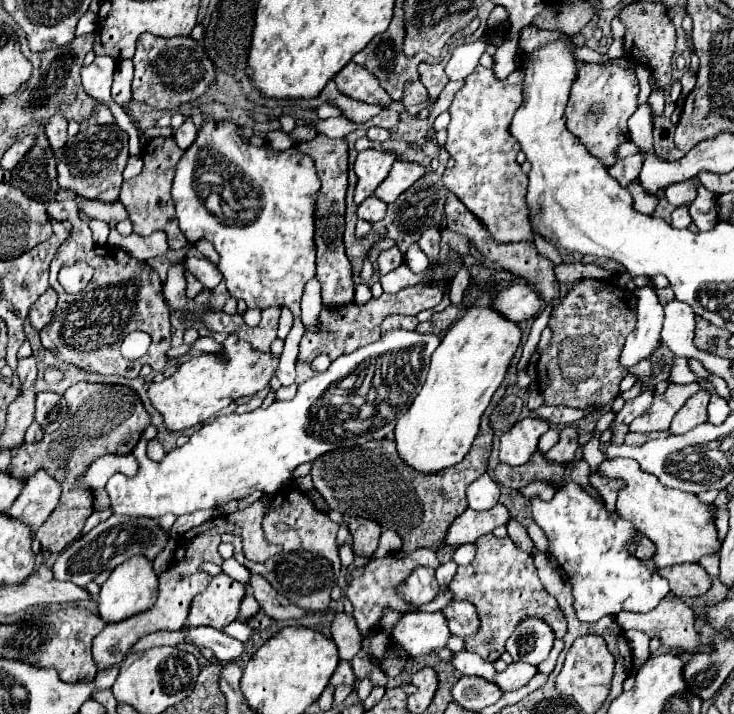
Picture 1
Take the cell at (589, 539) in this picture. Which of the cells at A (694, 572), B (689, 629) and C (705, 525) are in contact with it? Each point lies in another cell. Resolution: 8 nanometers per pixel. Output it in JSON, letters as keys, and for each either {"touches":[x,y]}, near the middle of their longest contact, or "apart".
{"A":{"touches":[666,579]},"B":{"touches":[643,612]},"C":{"touches":[626,519]}}

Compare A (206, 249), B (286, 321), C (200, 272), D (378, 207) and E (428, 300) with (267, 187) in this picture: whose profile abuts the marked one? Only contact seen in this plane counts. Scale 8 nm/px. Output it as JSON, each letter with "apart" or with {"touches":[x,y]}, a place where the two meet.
{"A":{"touches":[214,247]},"B":{"touches":[292,321]},"C":{"touches":[220,271]},"D":"apart","E":{"touches":[298,345]}}

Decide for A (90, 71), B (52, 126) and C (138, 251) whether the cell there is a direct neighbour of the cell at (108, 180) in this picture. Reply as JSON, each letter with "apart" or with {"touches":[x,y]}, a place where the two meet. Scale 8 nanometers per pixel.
{"A":{"touches":[127,136]},"B":{"touches":[63,146]},"C":"apart"}

